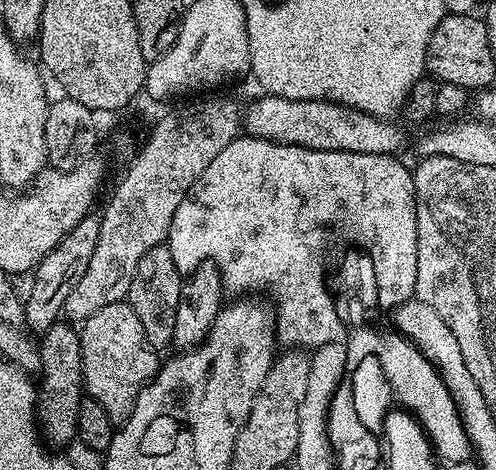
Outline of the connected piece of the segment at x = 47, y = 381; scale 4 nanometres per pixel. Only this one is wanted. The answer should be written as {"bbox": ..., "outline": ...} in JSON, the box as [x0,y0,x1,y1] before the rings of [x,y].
{"bbox":[36,319,84,447],"outline":[[[60,319],[52,327],[48,327],[46,333],[41,334],[38,350],[42,385],[40,381],[36,389],[36,420],[45,444],[50,447],[62,447],[58,445],[66,445],[70,440],[73,442],[78,436],[78,412],[84,396],[82,339],[79,330],[73,324]]]}

